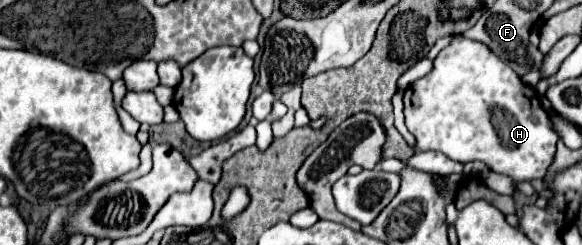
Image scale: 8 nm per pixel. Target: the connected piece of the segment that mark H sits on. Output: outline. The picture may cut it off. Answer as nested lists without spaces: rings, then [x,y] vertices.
[[[454,37],[452,43],[440,51],[434,59],[434,69],[424,79],[412,83],[404,93],[406,127],[416,137],[418,151],[440,151],[448,159],[458,163],[482,161],[492,171],[512,177],[514,181],[532,181],[546,175],[548,165],[556,153],[558,133],[550,115],[540,107],[540,97],[534,87],[520,81],[514,69],[510,69],[498,55],[494,55],[484,43]]]

